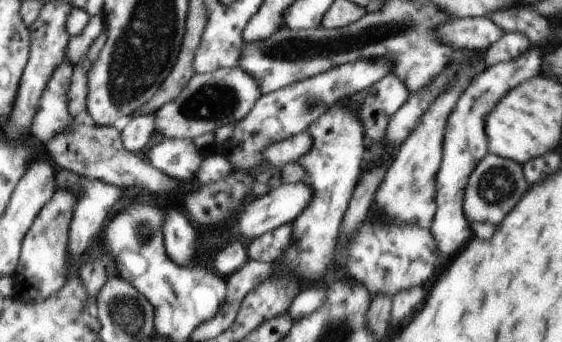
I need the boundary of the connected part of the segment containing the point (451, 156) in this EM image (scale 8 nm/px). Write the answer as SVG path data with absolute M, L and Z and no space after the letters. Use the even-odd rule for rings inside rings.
M532 48L524 56L512 62L496 64L492 68L484 68L482 72L476 73L470 84L458 98L456 106L447 118L444 140L442 162L438 172L436 204L438 210L432 221L431 233L438 244L440 258L446 260L458 250L466 246L466 242L472 236L472 230L468 226L468 220L462 214L462 196L468 182L468 176L472 174L473 168L488 154L488 140L486 140L486 119L489 112L503 99L503 97L516 88L518 84L534 78L540 74L540 50Z

